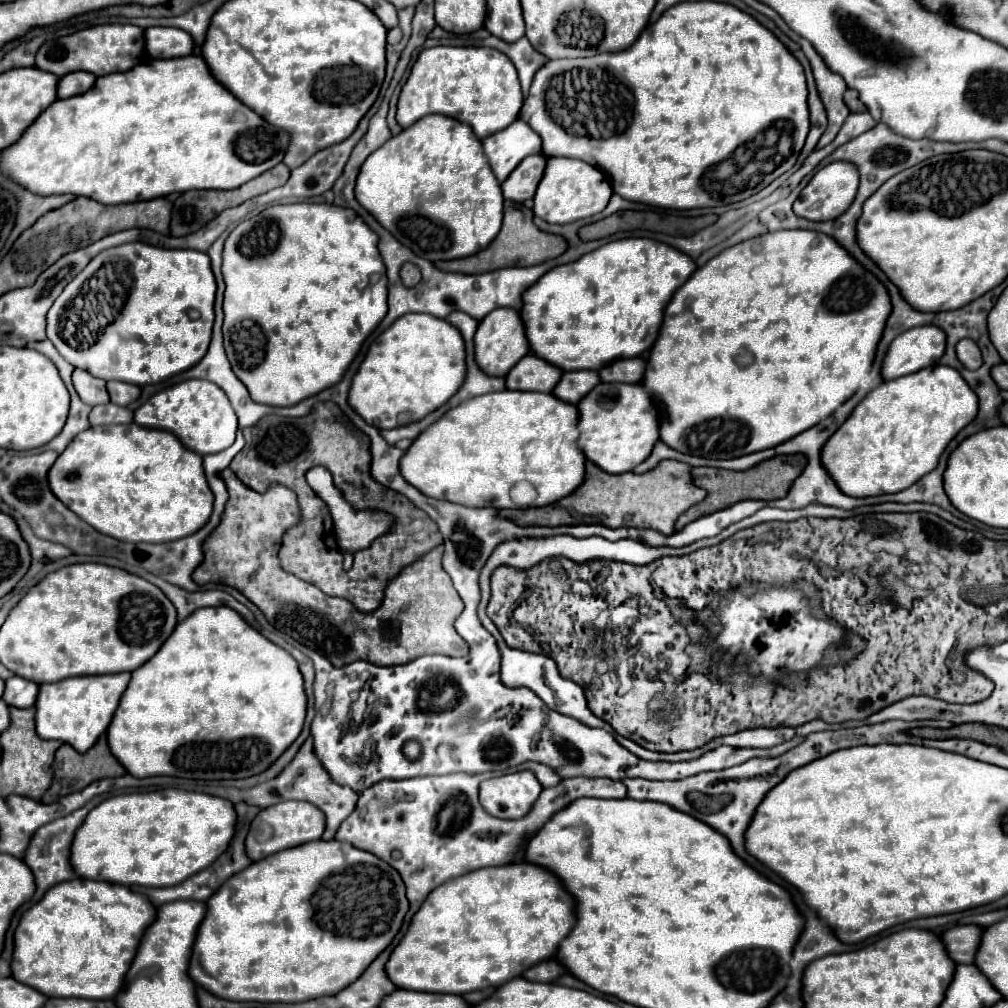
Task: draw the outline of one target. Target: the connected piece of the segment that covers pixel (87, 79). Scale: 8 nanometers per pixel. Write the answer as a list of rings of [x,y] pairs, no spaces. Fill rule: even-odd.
[[[71,72],[69,76],[63,76],[59,80],[59,98],[71,98],[71,96],[79,96],[85,94],[93,84],[95,84],[97,76],[91,76],[89,72]]]

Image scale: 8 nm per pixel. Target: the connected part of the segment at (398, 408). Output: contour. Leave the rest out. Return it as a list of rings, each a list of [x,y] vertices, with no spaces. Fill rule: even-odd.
[[[405,314],[397,318],[377,340],[369,346],[359,370],[355,372],[349,388],[349,406],[371,426],[397,428],[425,418],[429,412],[443,406],[463,384],[465,378],[465,344],[457,336],[457,328],[445,320],[429,314]]]

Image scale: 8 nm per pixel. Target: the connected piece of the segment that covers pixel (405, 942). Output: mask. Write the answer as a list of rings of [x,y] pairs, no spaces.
[[[527,862],[481,868],[441,884],[425,898],[411,918],[405,936],[393,948],[385,972],[387,978],[403,990],[465,994],[489,986],[497,988],[505,984],[505,980],[521,976],[533,964],[553,958],[559,942],[571,932],[573,924],[573,898],[549,870]]]

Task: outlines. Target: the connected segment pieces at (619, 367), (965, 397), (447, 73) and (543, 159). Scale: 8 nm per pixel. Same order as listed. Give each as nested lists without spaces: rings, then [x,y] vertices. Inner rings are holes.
[[[633,358],[633,360],[617,360],[605,368],[599,370],[601,382],[627,382],[637,384],[645,372],[645,360]]]
[[[929,366],[915,374],[883,382],[873,388],[849,414],[849,418],[837,428],[837,432],[821,448],[821,466],[829,472],[837,488],[855,498],[879,496],[901,492],[931,472],[951,438],[967,426],[977,414],[979,402],[975,392],[967,386],[961,374],[949,366]]]
[[[437,46],[423,50],[413,64],[411,76],[399,96],[397,122],[401,128],[409,128],[423,116],[443,114],[469,124],[475,136],[483,140],[515,122],[521,106],[523,94],[517,82],[517,70],[503,52],[493,48]]]
[[[543,152],[527,156],[517,166],[517,170],[513,170],[509,174],[509,180],[505,180],[505,184],[501,184],[503,196],[507,200],[513,200],[513,202],[523,202],[523,200],[533,198],[535,188],[543,178],[545,164],[547,164],[547,156]]]

